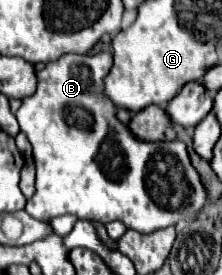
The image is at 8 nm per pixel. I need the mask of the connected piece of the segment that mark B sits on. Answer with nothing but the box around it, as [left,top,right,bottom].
[16,50,206,234]

